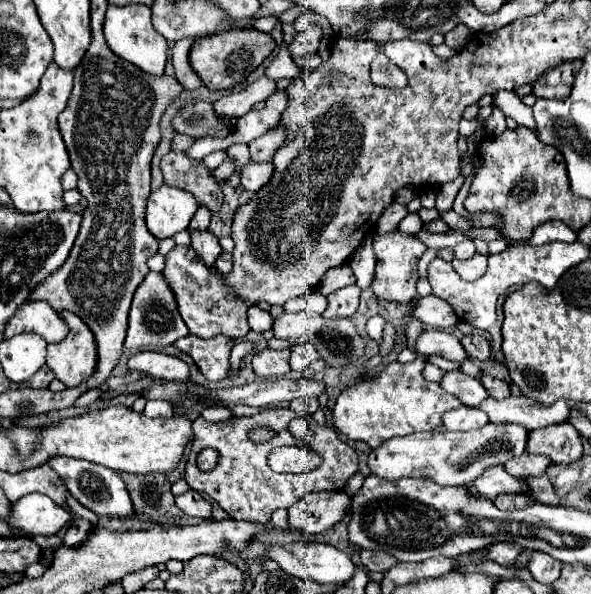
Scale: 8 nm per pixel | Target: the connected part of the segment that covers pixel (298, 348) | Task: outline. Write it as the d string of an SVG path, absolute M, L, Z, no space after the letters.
M293 345L291 347L291 369L293 371L305 371L305 367L319 359L319 353L313 345Z

